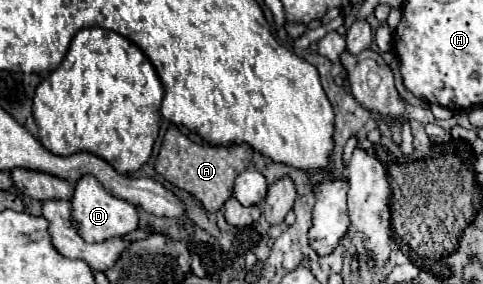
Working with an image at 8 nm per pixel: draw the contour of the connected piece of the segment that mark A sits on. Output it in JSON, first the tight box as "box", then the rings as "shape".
{"box":[155,126,253,212],"shape":[[[169,126],[161,144],[161,150],[155,160],[155,170],[165,176],[177,188],[185,188],[191,192],[205,210],[217,212],[227,198],[233,194],[233,182],[237,174],[241,174],[251,164],[253,150],[249,144],[229,144],[229,146],[201,146],[189,140],[185,134],[179,132],[177,126]]]}

